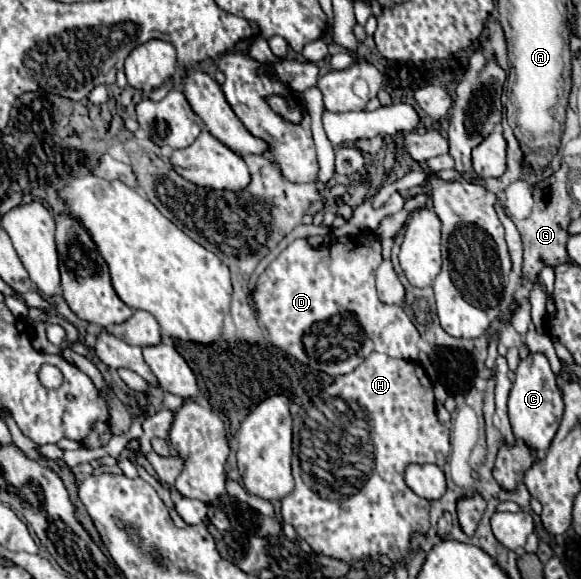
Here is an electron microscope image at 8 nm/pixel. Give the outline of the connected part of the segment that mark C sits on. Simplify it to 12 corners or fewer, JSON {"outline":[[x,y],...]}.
{"outline":[[547,356],[519,362],[509,394],[517,442],[545,452],[563,398]]}

